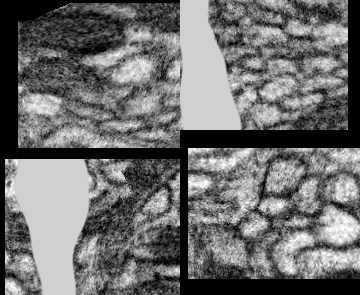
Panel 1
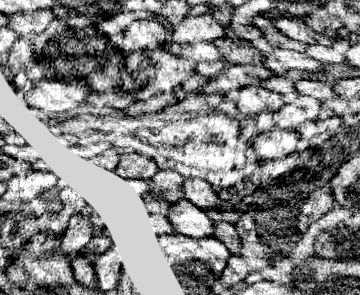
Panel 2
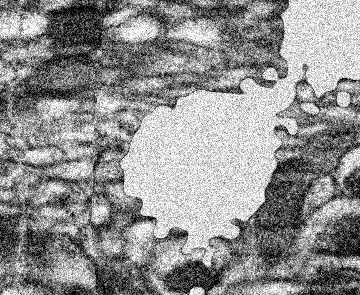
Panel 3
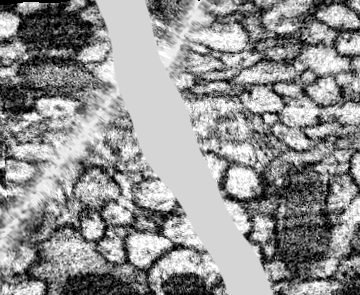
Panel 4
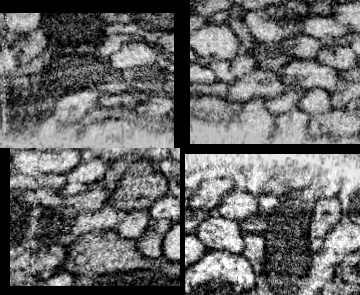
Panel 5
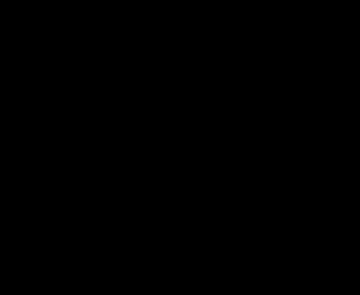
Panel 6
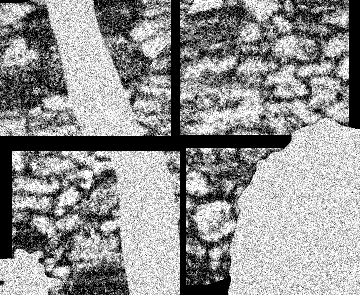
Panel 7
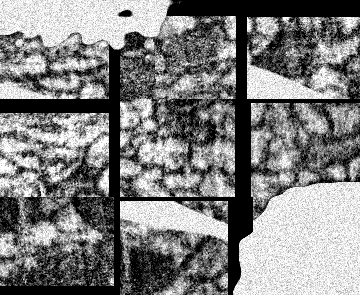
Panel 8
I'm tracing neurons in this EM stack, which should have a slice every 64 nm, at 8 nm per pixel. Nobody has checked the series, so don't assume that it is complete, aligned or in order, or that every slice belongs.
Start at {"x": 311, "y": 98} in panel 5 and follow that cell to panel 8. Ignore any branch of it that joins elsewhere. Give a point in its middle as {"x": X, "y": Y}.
{"x": 216, "y": 186}

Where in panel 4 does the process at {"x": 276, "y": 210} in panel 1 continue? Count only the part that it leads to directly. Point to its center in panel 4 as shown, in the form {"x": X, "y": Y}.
{"x": 114, "y": 214}

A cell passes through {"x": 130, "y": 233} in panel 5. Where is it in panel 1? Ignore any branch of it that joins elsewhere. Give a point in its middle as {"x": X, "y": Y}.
{"x": 251, "y": 225}

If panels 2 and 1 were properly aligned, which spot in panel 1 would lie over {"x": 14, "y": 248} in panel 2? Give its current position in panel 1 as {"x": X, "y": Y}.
{"x": 199, "y": 236}

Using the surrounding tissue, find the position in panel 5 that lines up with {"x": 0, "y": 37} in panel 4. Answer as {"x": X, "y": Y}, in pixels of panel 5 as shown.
{"x": 17, "y": 30}

